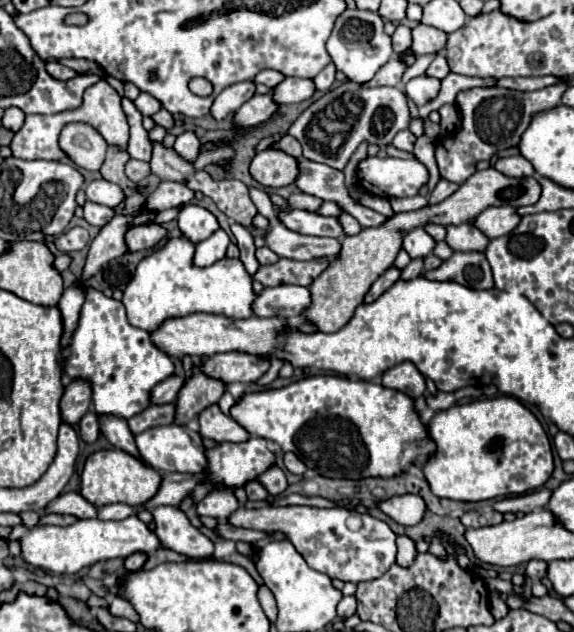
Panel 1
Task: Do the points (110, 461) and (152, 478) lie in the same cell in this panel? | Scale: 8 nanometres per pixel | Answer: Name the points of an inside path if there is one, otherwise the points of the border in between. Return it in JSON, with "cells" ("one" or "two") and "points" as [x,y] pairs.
{"cells":"one","points":[[133,473]]}

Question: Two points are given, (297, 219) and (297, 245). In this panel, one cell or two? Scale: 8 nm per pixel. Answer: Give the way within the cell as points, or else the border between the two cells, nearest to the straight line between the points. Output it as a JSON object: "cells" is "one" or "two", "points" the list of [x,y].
{"cells":"two","points":[[276,217],[284,226],[286,226],[286,228],[288,228],[288,230],[291,230],[292,232],[298,232],[299,235],[310,235],[341,239]]}

